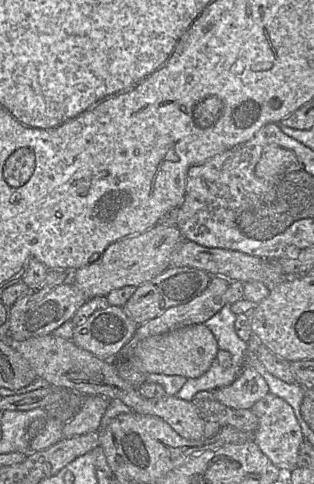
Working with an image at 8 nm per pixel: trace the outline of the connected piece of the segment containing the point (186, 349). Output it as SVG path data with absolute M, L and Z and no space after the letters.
M204 323L176 329L140 341L125 358L132 367L145 374L180 375L185 378L202 376L216 359L219 351L217 340Z

